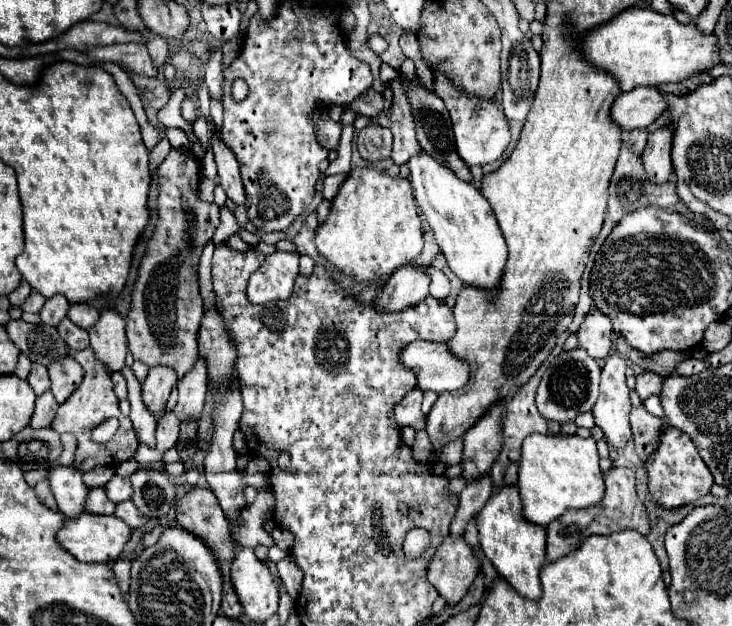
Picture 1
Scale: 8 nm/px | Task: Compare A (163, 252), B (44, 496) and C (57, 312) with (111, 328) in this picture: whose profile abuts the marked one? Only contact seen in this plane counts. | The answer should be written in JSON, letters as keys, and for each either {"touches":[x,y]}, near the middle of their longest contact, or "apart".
{"A":{"touches":[125,335]},"B":"apart","C":"apart"}

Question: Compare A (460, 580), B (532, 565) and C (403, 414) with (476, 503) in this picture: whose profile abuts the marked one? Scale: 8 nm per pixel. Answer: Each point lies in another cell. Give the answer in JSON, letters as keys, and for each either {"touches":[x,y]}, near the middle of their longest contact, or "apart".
{"A":{"touches":[455,538]},"B":{"touches":[486,503]},"C":"apart"}

